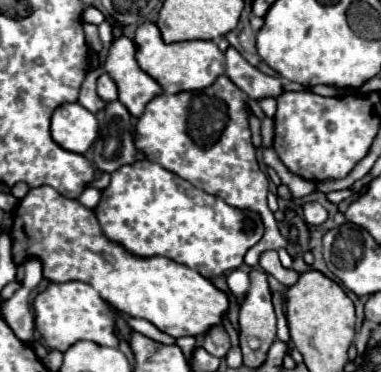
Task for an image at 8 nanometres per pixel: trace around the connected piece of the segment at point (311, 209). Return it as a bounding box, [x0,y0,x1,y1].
[304,202,328,226]

